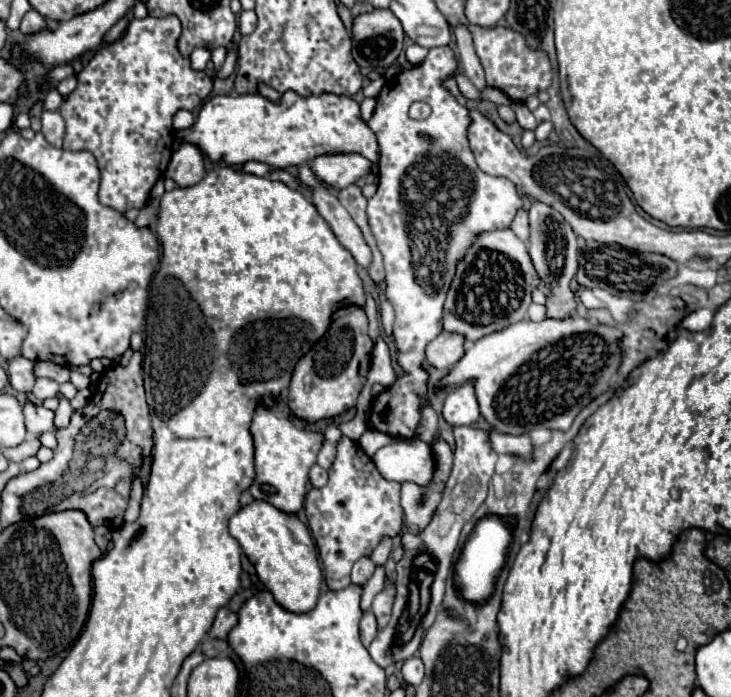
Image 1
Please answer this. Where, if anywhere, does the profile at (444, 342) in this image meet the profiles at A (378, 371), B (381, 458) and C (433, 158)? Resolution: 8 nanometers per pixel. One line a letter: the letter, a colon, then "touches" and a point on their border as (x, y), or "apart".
A: apart
B: apart
C: touches (428, 342)

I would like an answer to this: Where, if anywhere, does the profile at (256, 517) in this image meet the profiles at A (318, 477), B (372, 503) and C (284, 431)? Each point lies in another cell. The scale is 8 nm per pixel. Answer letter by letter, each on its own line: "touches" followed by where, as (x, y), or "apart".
A: apart
B: touches (317, 554)
C: touches (275, 507)

